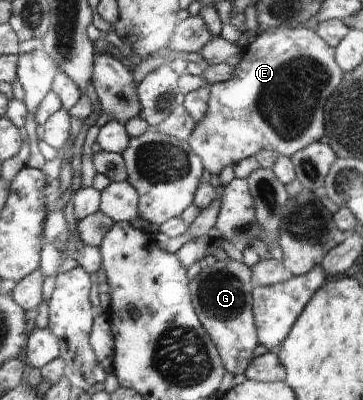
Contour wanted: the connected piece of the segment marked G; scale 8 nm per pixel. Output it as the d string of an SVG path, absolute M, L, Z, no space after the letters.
M224 259L204 267L196 279L190 281L190 295L194 295L194 311L214 342L226 371L240 375L253 361L252 353L258 345L257 327L252 319L252 297L250 297L250 269L244 262Z

